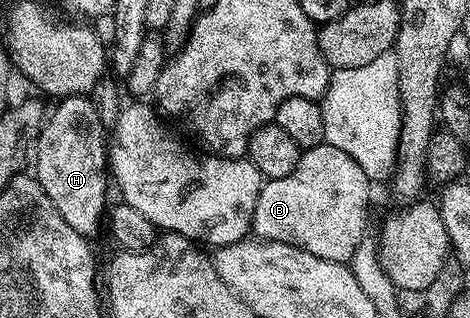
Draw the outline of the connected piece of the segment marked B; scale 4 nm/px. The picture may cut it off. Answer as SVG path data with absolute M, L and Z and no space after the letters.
M326 143L304 149L300 152L299 162L293 172L281 179L264 180L257 195L251 228L258 240L285 243L301 251L309 251L309 255L317 255L317 259L347 263L361 239L369 233L367 204L371 201L371 188L371 178L365 175L365 171L361 171L361 167L357 167L353 159L349 159L349 155L345 155L345 151L337 151L337 147Z

